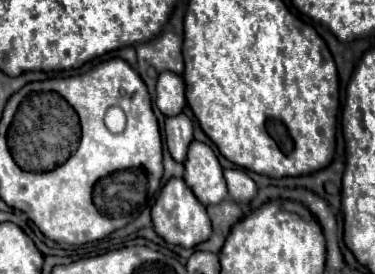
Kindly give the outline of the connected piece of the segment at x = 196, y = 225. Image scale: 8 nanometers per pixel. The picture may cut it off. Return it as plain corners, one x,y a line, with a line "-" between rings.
170,178
164,184
164,188
160,190
152,206
152,222
160,238
164,238
170,244
184,246
184,248
194,248
196,244
204,242
212,234
212,226
210,226
206,208
196,200
194,192
184,184
182,178

